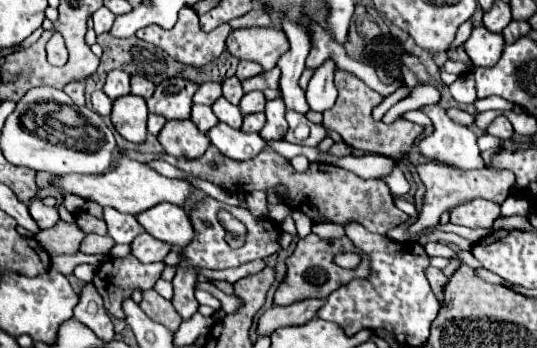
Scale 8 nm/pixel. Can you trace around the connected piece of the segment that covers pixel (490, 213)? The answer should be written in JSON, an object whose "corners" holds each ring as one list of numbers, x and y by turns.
{"corners":[[473,198,469,202,457,204,451,212,451,224,459,224,467,228,491,230,497,218,499,218,499,206,483,198]]}

